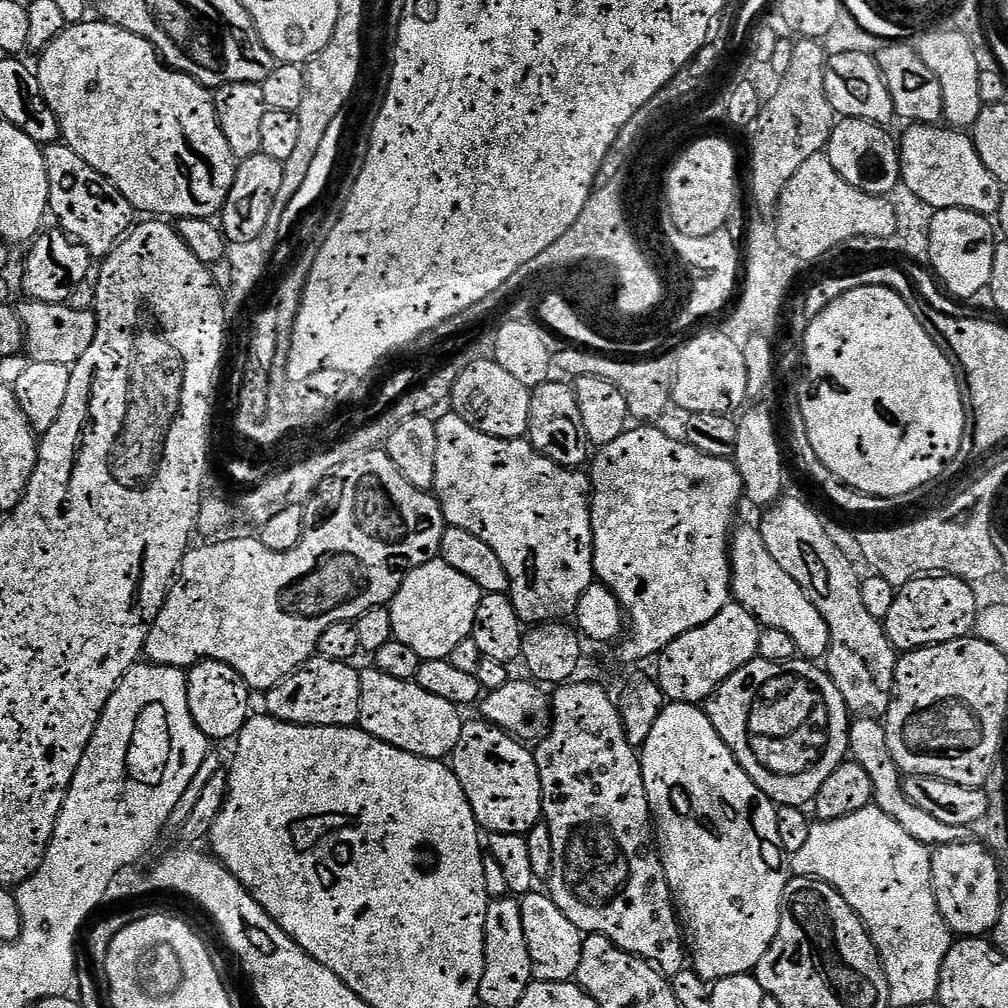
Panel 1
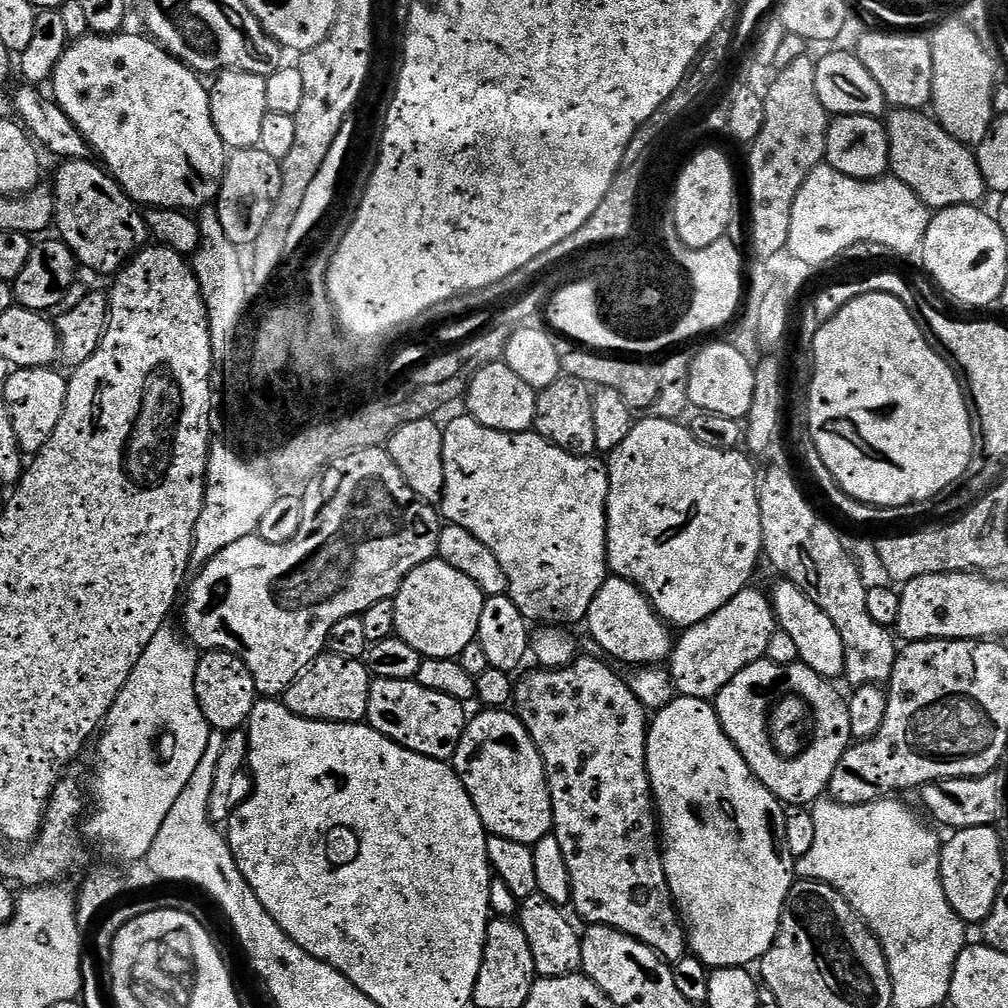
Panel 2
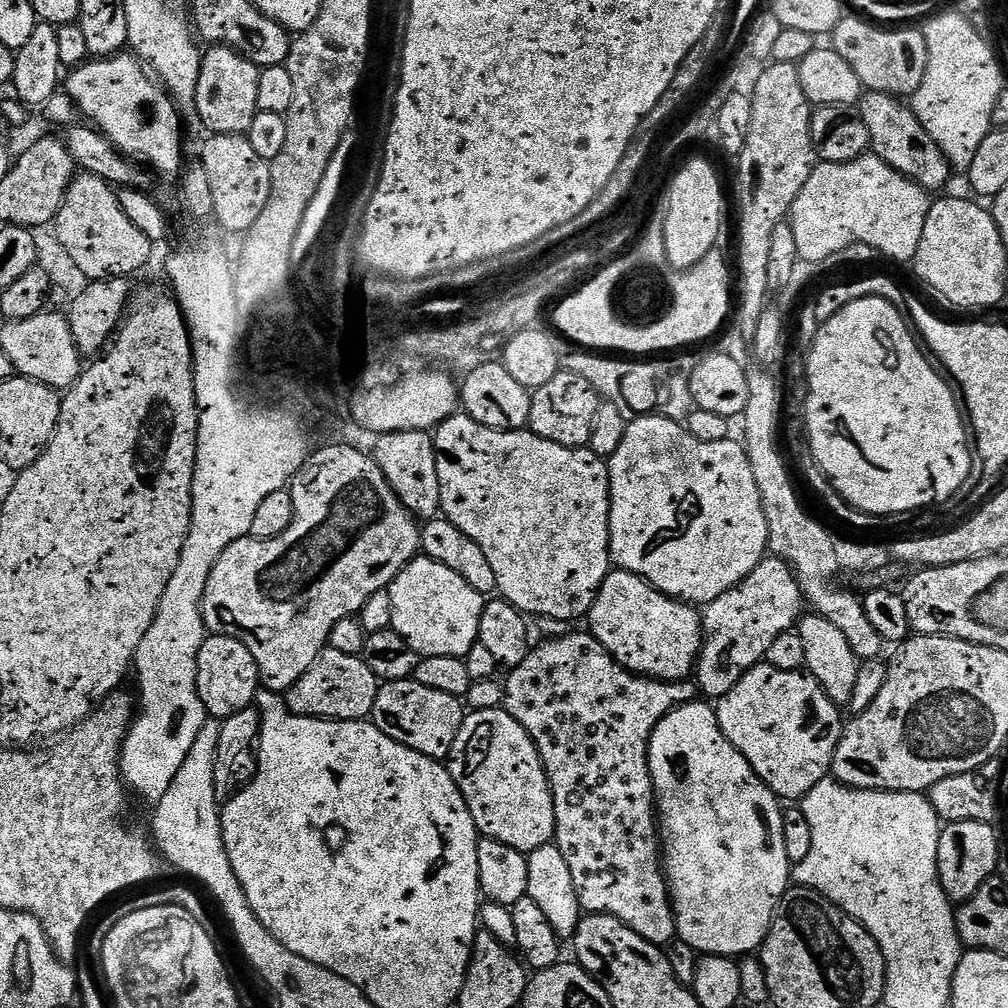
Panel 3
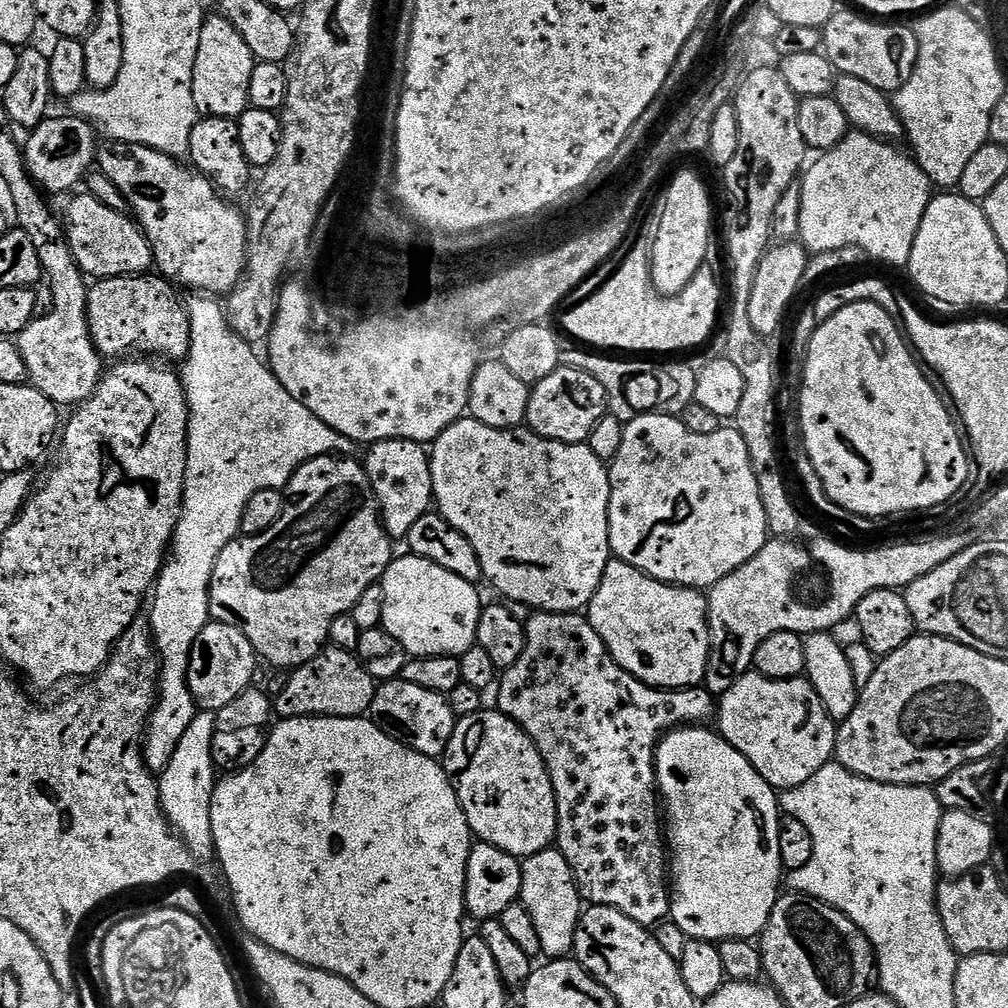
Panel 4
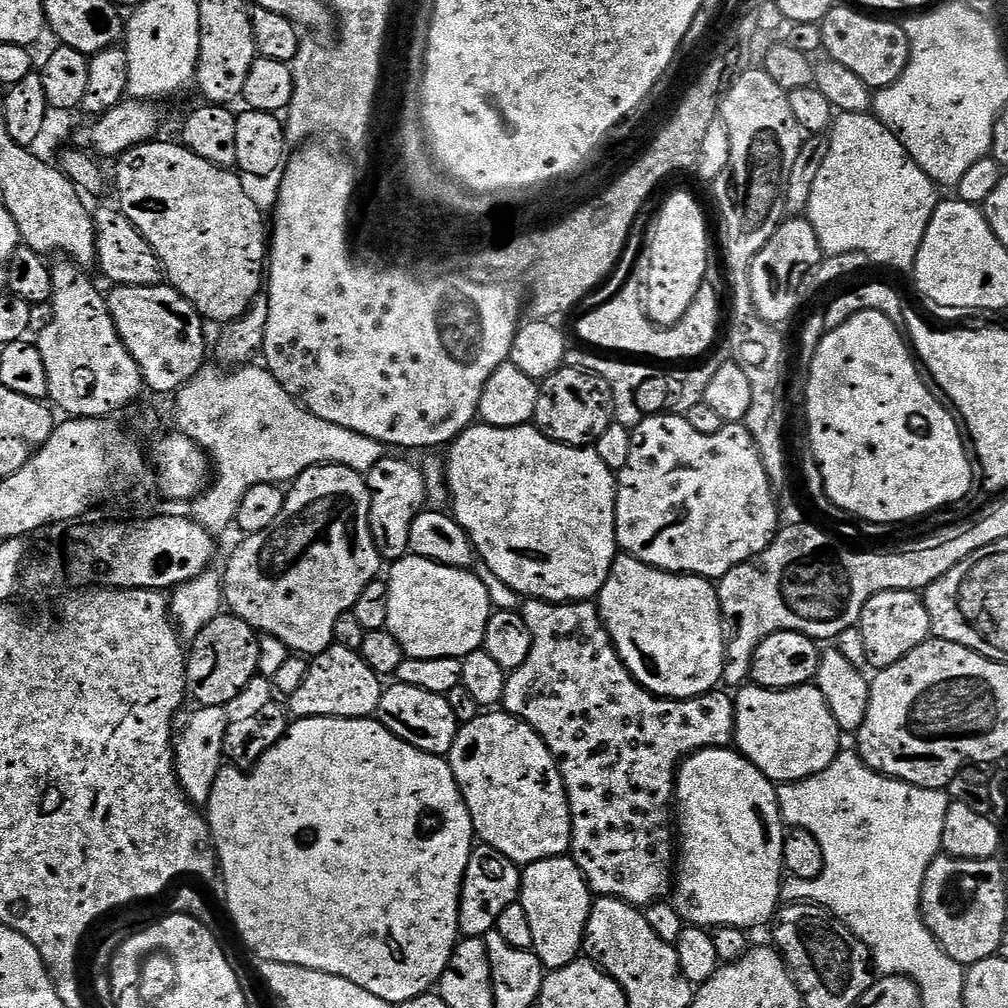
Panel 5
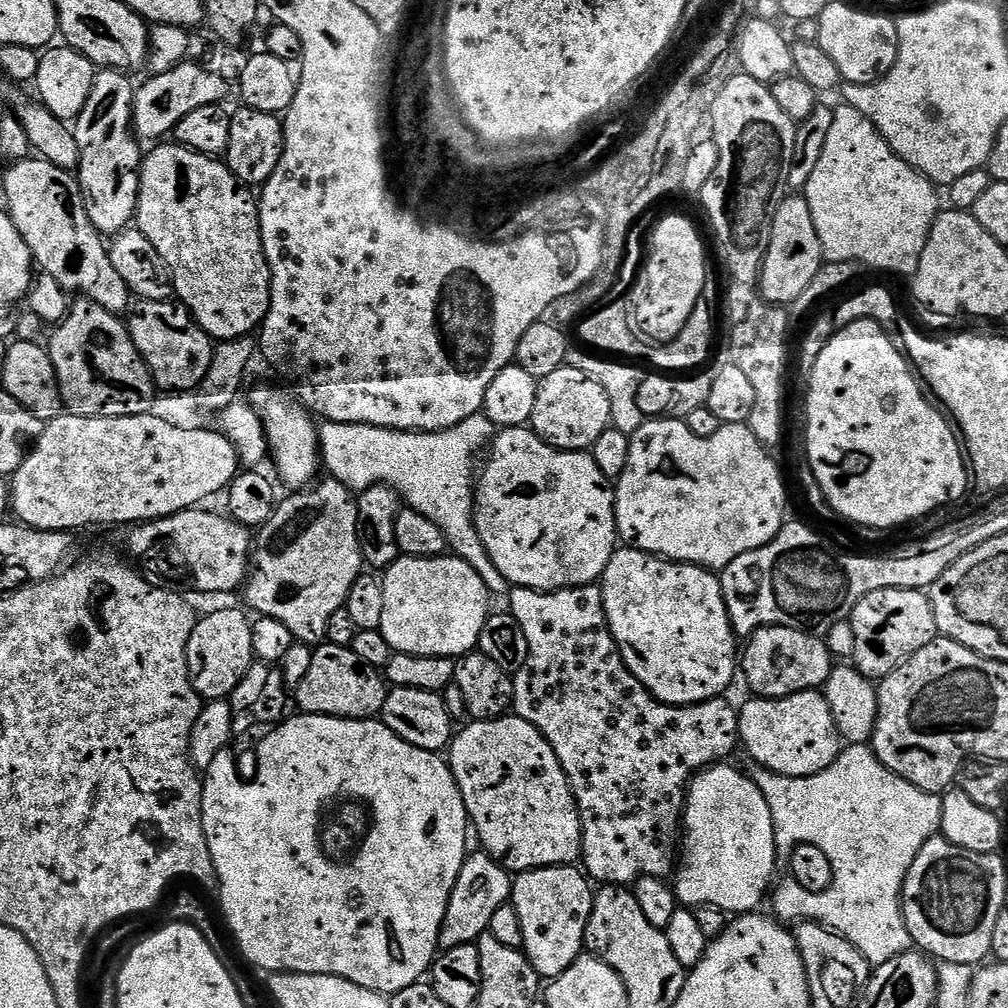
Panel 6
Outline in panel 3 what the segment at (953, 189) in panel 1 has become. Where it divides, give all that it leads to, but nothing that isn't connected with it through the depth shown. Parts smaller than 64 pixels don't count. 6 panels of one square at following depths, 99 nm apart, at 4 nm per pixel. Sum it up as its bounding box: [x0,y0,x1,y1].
[856,92,952,191]

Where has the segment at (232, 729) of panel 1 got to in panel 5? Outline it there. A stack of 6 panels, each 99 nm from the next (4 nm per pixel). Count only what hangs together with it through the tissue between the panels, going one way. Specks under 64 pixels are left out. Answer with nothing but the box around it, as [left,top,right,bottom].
[186,614,260,708]

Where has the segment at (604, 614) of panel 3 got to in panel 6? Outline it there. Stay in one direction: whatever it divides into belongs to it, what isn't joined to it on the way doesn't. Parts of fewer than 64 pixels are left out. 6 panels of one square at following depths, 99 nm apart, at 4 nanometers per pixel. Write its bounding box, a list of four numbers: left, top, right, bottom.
[602,546,738,706]

